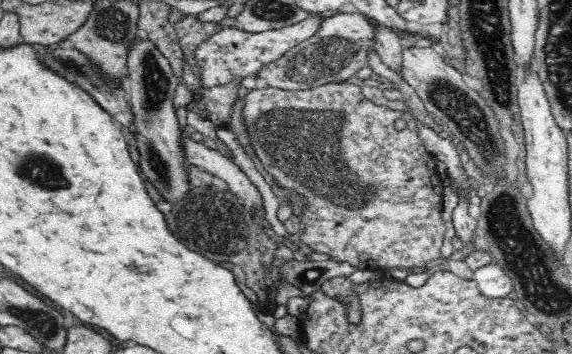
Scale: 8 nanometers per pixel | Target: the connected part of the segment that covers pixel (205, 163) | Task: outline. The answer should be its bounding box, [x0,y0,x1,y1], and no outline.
[175,106,262,219]

